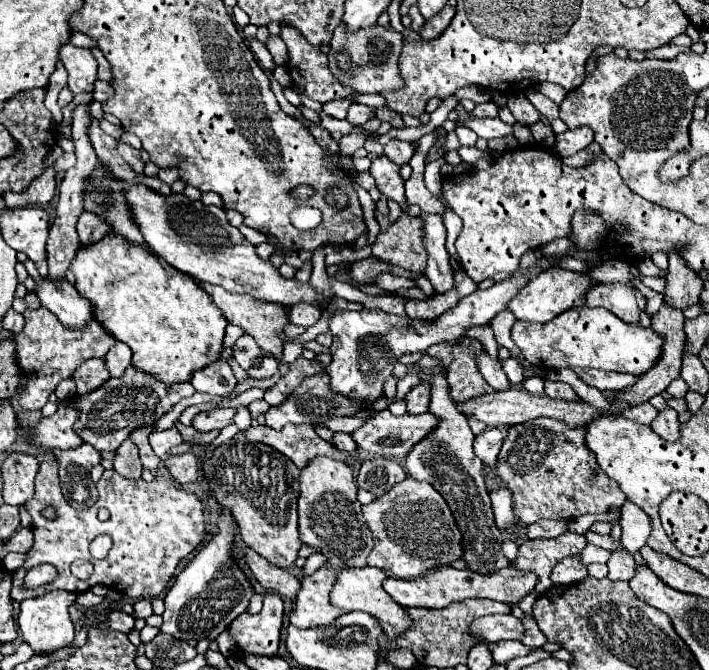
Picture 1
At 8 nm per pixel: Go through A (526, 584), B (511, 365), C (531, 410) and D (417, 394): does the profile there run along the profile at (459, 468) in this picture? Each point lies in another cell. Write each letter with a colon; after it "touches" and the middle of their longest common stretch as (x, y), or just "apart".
A: touches (487, 573)
B: apart
C: touches (460, 411)
D: touches (429, 393)

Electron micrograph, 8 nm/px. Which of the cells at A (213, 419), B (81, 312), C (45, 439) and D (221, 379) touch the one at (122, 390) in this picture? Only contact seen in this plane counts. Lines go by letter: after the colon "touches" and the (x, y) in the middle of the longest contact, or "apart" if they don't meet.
A: apart
B: apart
C: touches (77, 421)
D: touches (192, 385)

